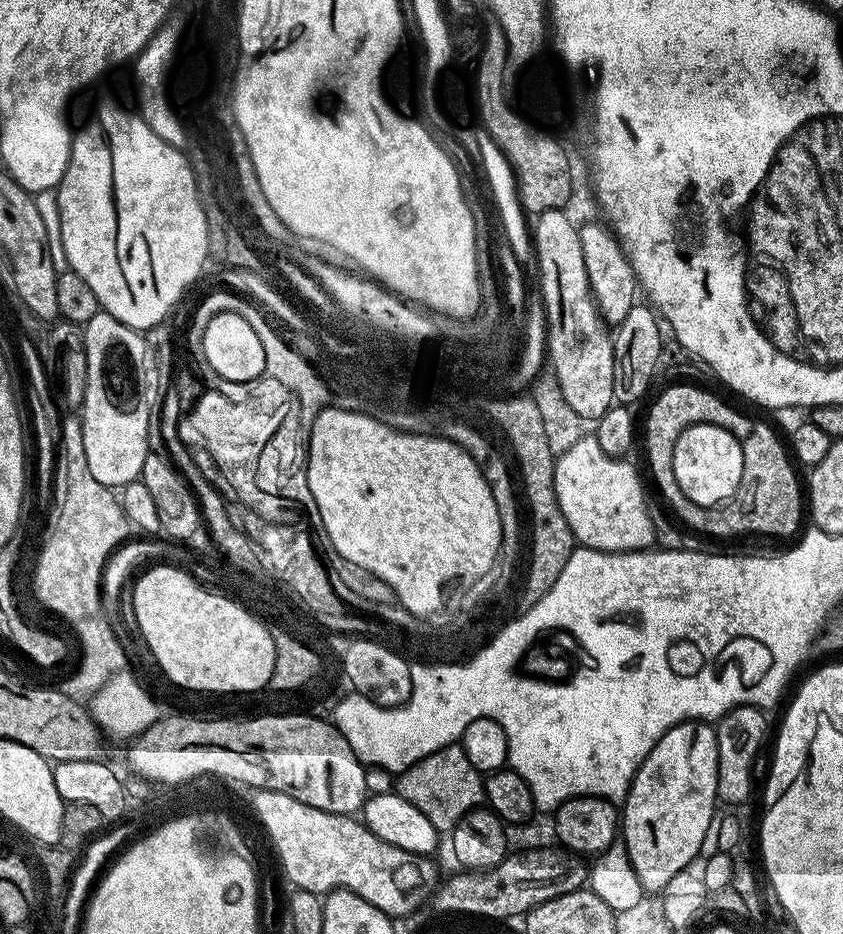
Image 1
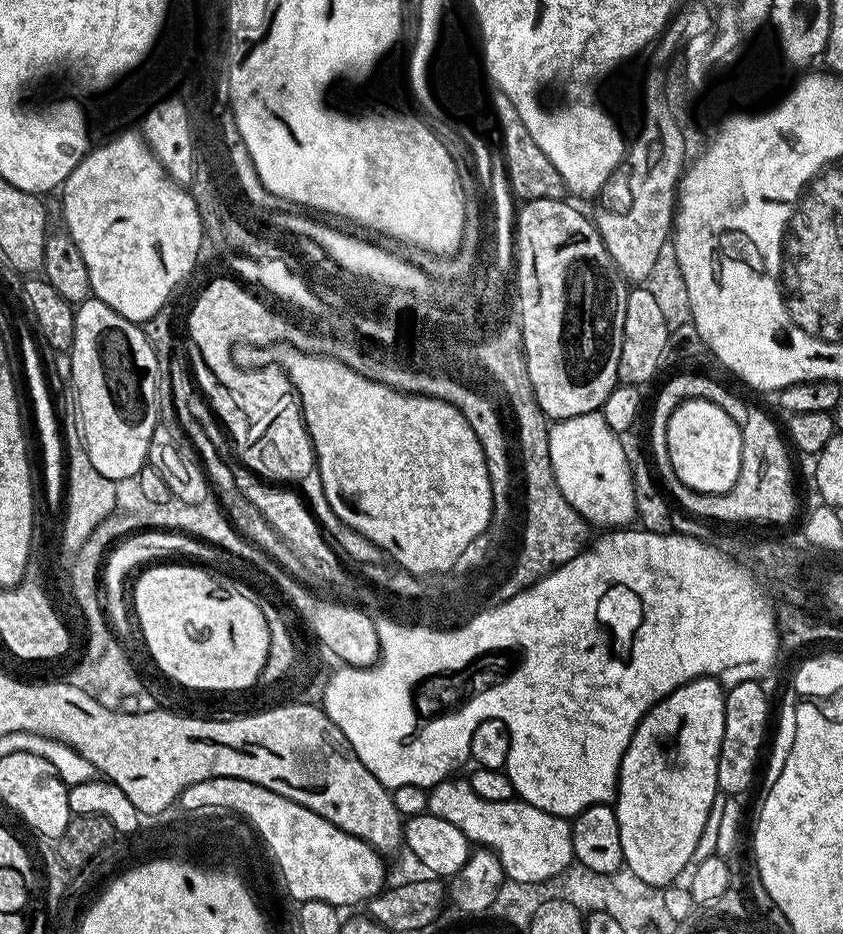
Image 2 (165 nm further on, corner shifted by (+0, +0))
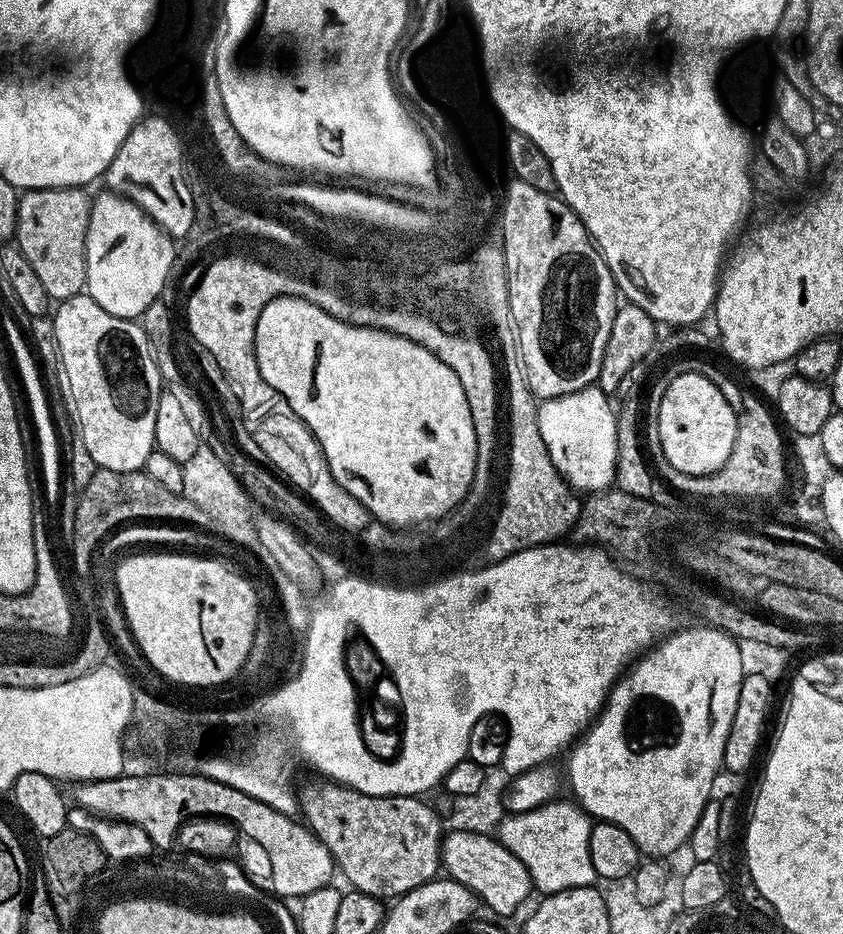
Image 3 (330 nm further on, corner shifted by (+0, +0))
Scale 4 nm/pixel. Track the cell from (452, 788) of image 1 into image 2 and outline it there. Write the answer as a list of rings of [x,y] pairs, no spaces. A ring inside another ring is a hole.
[[[449,778],[436,784],[427,793],[427,811],[438,818],[446,818],[458,826],[473,845],[489,848],[502,862],[506,876],[514,884],[546,884],[572,867],[572,826],[563,816],[546,814],[538,806],[513,798],[506,802],[486,802],[470,790],[467,779]]]

